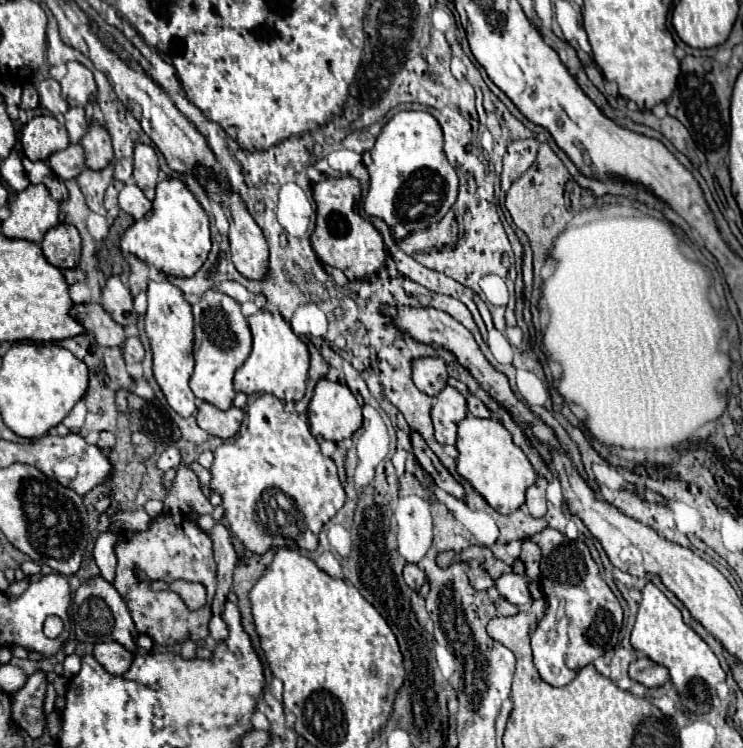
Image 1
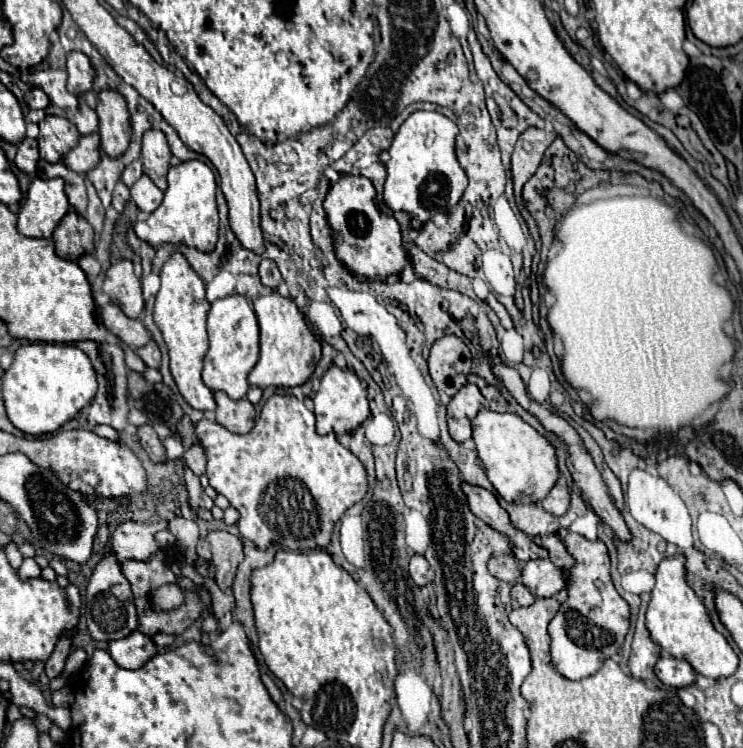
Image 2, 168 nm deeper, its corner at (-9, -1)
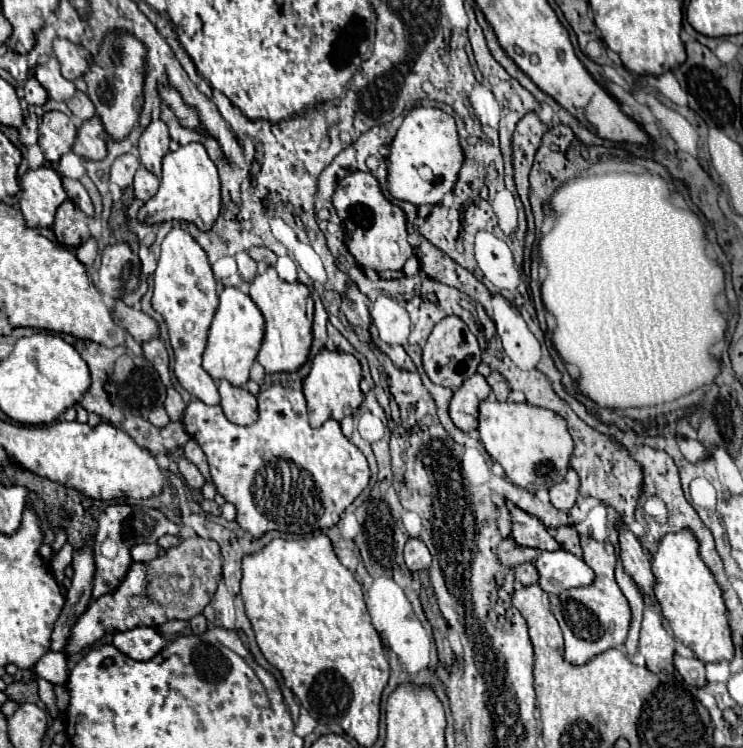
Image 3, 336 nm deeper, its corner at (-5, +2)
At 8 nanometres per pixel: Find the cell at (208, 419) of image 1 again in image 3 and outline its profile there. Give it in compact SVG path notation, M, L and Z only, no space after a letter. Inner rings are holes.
M219 381L219 393L221 393L221 409L225 417L235 425L251 425L257 421L257 399L241 389L229 385L229 381Z

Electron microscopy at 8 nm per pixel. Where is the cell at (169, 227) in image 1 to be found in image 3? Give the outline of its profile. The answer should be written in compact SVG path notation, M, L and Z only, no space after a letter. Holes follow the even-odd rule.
M201 143L181 145L177 151L163 157L163 175L159 191L139 209L139 223L159 225L165 221L185 221L197 225L201 231L209 231L219 215L221 195L219 195L219 175L217 167L209 159Z

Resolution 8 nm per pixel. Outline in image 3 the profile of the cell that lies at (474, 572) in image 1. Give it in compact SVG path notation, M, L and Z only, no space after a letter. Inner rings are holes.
M511 537L503 539L501 545L497 547L497 559L501 565L515 569L517 565L525 563L525 561L533 561L533 557L537 557L537 549L529 549L529 547L519 547Z

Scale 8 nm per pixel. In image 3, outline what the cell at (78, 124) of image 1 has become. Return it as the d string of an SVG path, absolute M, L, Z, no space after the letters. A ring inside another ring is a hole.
M77 91L77 93L73 95L73 99L67 101L67 107L69 107L71 113L73 113L75 117L79 117L81 121L87 121L87 119L91 119L91 117L95 115L95 107L93 107L91 99L87 97L87 93L81 93L81 91Z

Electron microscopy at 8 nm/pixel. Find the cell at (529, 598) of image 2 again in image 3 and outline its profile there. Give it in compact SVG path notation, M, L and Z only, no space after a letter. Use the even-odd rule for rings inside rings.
M525 563L525 565L519 565L515 569L515 581L523 587L529 587L529 585L535 585L537 583L537 571L533 569L531 563Z

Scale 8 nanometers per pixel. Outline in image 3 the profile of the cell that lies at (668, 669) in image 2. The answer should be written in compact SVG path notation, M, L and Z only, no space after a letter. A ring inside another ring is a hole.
M675 655L673 657L673 665L677 669L677 673L683 677L683 681L687 685L693 685L693 687L703 687L707 681L705 681L705 665L701 661L697 661L695 657L681 657L681 655Z

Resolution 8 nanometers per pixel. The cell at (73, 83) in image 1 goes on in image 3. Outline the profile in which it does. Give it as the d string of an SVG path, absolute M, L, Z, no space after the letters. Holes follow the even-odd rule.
M55 39L53 51L55 51L55 57L61 63L63 77L69 79L69 81L75 81L77 77L83 77L85 71L89 69L89 63L79 53L79 45L75 45L67 39Z

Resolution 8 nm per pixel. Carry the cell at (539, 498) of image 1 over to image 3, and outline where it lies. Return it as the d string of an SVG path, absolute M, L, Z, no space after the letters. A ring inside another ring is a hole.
M569 469L565 479L549 489L549 497L551 497L553 507L571 509L577 501L577 489L579 489L579 477L573 469Z

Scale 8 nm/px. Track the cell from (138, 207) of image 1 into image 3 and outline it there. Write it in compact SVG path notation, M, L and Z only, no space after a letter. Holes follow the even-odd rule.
M141 167L137 173L135 173L135 183L133 183L133 189L135 189L135 199L141 199L141 201L149 201L157 189L159 189L159 179L147 171L145 167Z

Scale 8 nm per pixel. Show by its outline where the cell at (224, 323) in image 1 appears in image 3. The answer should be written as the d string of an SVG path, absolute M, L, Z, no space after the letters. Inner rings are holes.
M225 287L219 293L219 307L209 327L209 341L203 353L203 369L215 379L227 379L233 387L243 387L249 381L249 369L259 353L265 321L259 307L249 295L235 287Z

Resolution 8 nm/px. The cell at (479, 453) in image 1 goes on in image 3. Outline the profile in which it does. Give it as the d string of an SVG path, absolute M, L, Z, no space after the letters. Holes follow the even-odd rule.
M483 401L479 405L477 431L485 451L505 469L507 479L525 491L535 493L537 489L549 489L567 473L573 439L567 431L565 419L549 409L531 407L527 403Z

